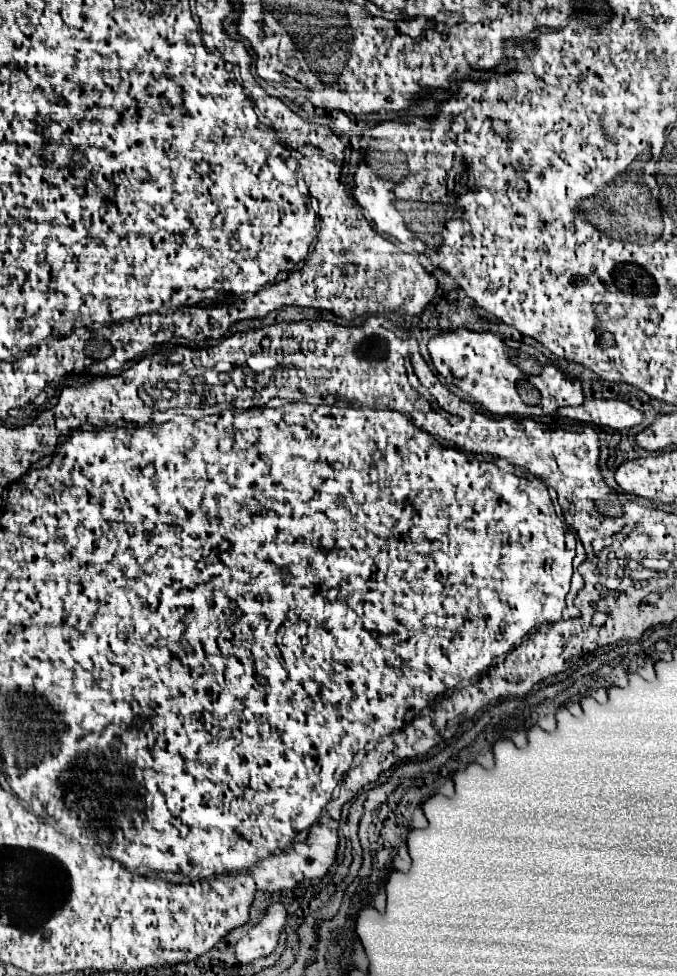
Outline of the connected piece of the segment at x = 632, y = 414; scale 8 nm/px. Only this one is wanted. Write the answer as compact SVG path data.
M585 400L581 406L561 408L557 414L587 424L609 426L613 430L633 428L643 420L643 414L623 400Z

